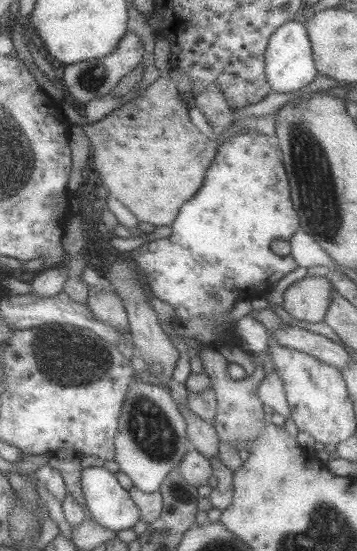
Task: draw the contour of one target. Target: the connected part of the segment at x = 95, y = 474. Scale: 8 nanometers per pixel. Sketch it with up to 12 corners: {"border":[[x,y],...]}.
{"border":[[105,467],[84,471],[84,492],[95,519],[131,529],[141,506]]}

